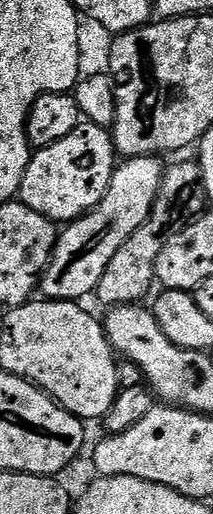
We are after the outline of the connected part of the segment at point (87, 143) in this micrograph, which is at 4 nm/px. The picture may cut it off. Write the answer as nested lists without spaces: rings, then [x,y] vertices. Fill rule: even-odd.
[[[80,121],[79,127],[69,132],[65,140],[57,140],[57,144],[49,144],[32,153],[31,163],[21,180],[18,201],[56,224],[76,222],[103,199],[116,165],[112,135],[97,124]]]

